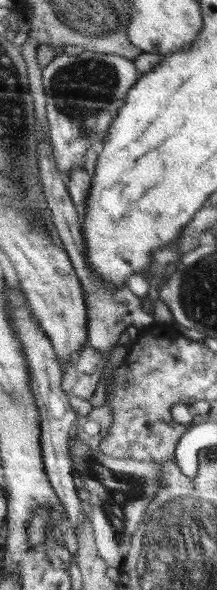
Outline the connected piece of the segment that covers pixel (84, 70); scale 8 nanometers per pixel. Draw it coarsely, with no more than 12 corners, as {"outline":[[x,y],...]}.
{"outline":[[82,51],[42,69],[57,170],[101,145],[141,73]]}

